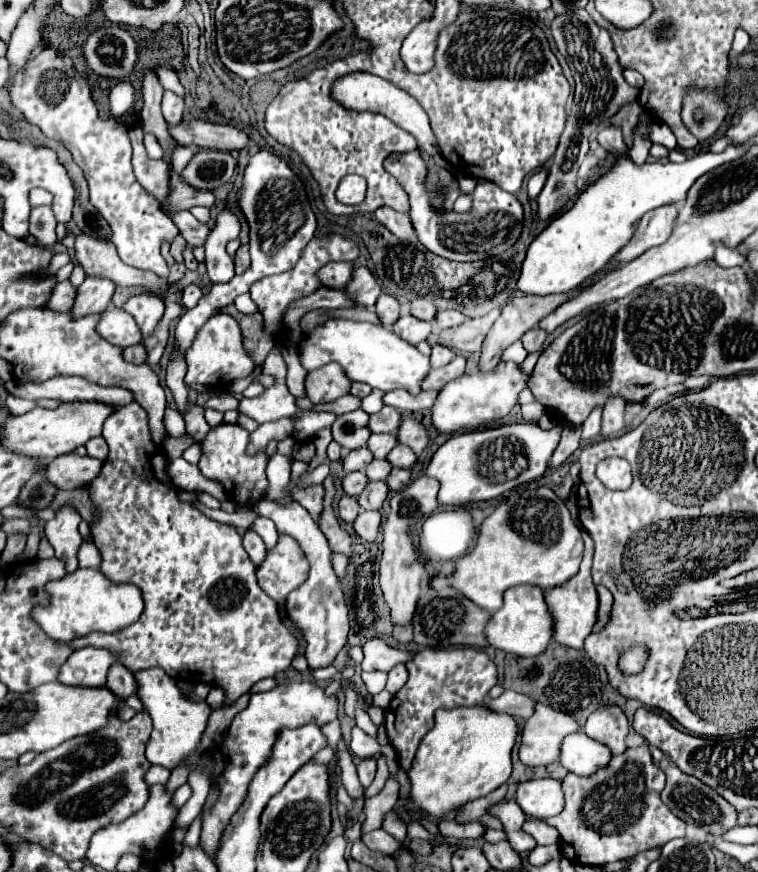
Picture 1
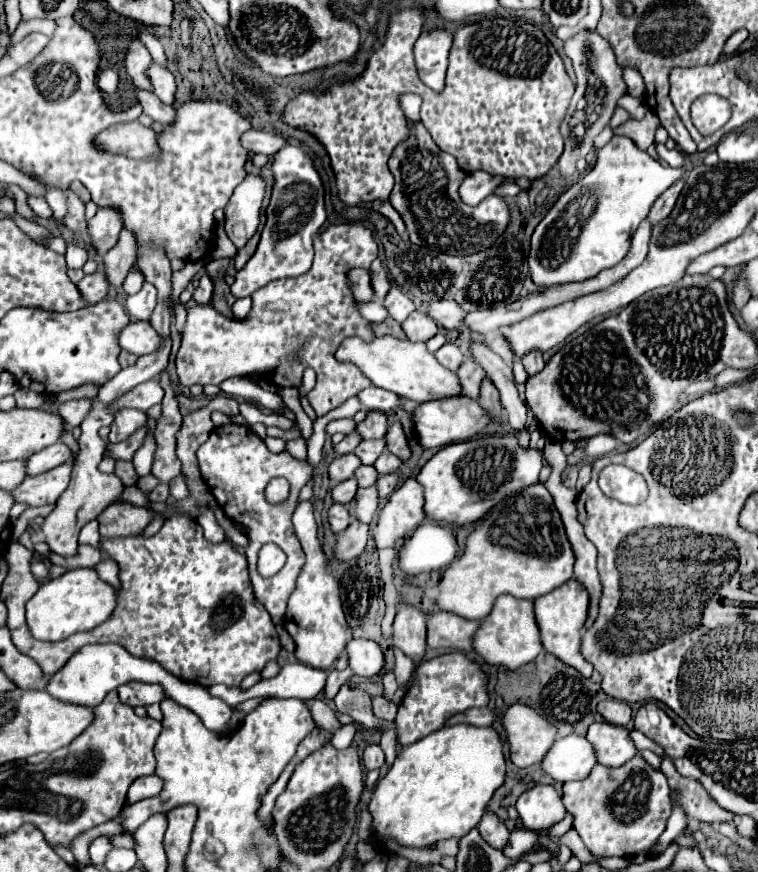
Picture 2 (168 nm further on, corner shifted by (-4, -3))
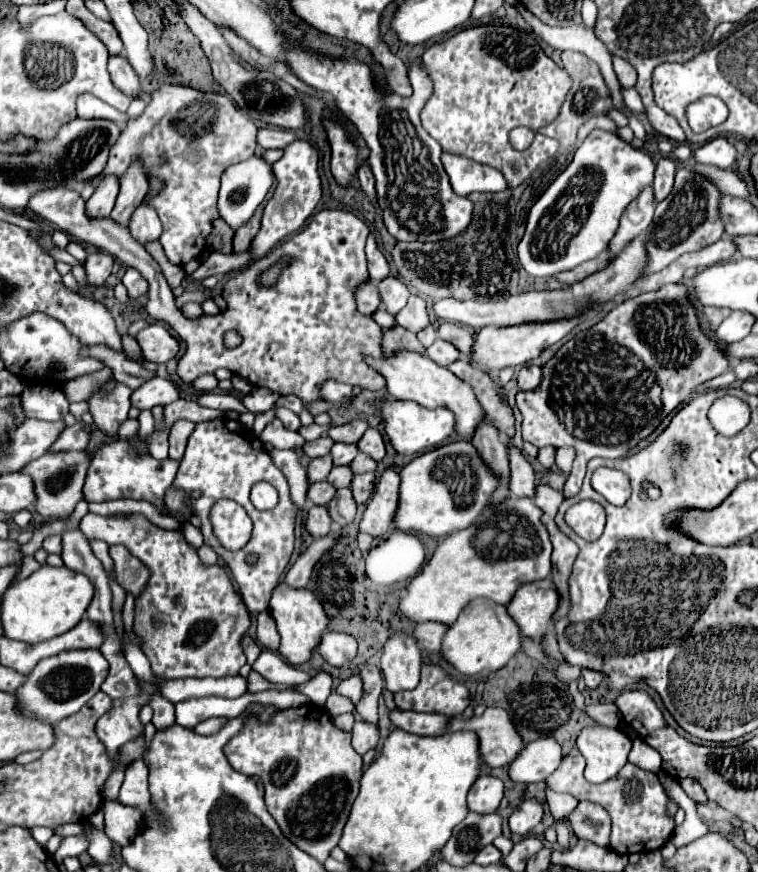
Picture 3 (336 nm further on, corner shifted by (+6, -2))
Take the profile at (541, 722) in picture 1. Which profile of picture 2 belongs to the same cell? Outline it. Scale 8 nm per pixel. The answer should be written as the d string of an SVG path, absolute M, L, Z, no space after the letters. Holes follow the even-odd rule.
M522 704L506 708L500 722L510 746L510 760L518 768L540 764L556 740L556 728Z

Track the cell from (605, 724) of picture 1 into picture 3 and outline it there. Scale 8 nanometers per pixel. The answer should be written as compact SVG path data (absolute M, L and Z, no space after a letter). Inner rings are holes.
M592 725L580 731L576 747L586 759L584 777L590 783L612 779L628 761L632 741L618 729Z

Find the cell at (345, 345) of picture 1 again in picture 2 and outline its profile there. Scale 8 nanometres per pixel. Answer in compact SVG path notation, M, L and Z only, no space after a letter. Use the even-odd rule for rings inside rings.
M392 336L376 338L374 342L364 342L362 338L346 338L338 352L338 360L346 360L356 364L374 386L396 392L396 396L412 400L416 404L440 400L440 398L452 398L462 396L462 386L458 382L456 372L450 372L448 368L440 366L434 354L426 350L424 342L410 342L410 340L398 340Z

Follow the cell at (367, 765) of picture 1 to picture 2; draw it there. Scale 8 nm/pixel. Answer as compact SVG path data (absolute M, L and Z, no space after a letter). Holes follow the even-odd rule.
M368 742L368 746L364 748L362 752L362 760L364 760L364 766L366 770L374 770L374 768L380 768L384 764L384 752L378 744L374 742Z

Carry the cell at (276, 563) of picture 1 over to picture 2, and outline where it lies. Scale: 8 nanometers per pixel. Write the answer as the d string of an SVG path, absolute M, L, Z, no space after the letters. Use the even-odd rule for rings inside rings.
M232 422L212 430L210 438L198 450L198 466L200 466L206 486L210 488L210 492L214 494L214 498L218 502L218 506L224 510L224 514L232 522L240 524L248 536L248 546L244 548L244 554L248 558L250 582L252 582L256 600L268 610L274 624L282 624L288 596L292 594L296 576L300 574L300 566L304 564L304 552L300 548L300 542L296 540L294 526L292 526L290 518L298 506L298 494L300 494L302 486L312 476L312 468L306 462L292 458L288 452L280 452L280 454L270 452L266 448L264 440L258 438L250 426L232 424ZM276 476L282 476L290 482L290 498L284 504L270 506L266 502L264 488ZM266 542L278 544L282 548L282 552L286 554L286 564L272 578L262 578L256 570L258 550Z

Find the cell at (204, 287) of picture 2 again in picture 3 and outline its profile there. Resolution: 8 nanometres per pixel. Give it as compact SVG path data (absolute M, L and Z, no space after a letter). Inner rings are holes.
M244 251L242 255L224 255L224 253L212 253L206 261L200 263L200 267L190 275L194 281L202 281L210 275L224 275L224 273L230 273L230 271L236 271L238 267L246 265L250 259L248 251Z

